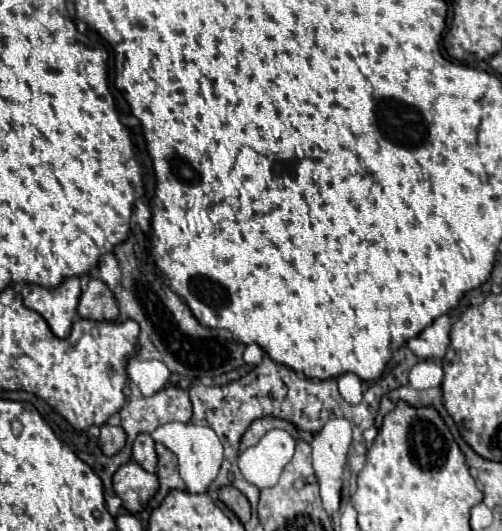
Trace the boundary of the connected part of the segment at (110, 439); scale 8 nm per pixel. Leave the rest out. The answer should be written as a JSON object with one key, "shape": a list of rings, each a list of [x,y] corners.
{"shape":[[[104,424],[100,428],[100,438],[98,438],[98,444],[102,448],[102,452],[106,456],[114,456],[118,450],[122,450],[126,442],[126,434],[122,430],[122,426],[110,426],[110,424]]]}

